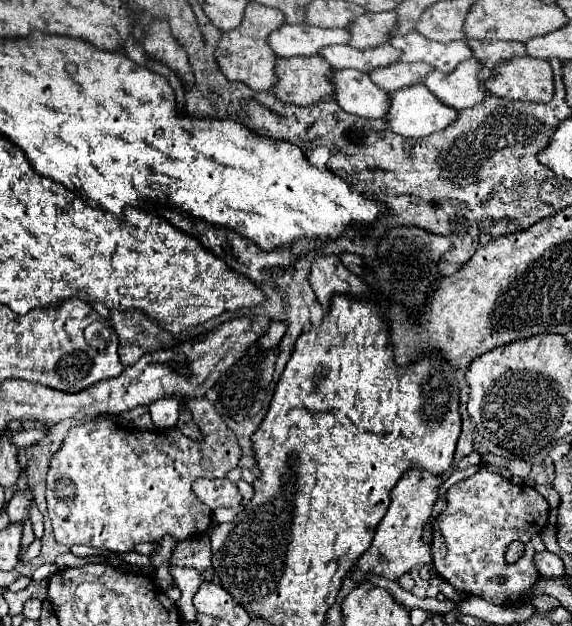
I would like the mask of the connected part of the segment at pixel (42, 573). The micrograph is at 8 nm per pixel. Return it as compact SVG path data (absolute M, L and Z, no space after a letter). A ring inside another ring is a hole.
M44 564L33 573L33 581L48 580L57 571L58 568L54 564Z

